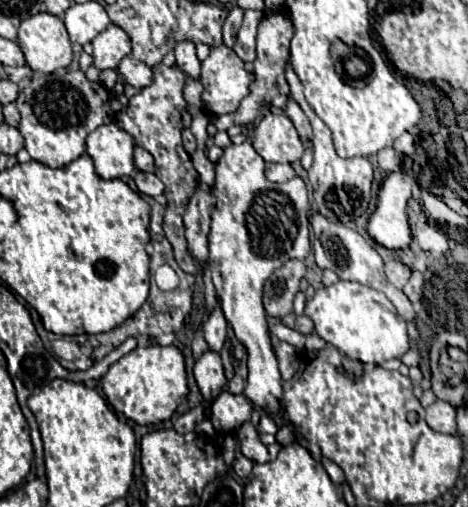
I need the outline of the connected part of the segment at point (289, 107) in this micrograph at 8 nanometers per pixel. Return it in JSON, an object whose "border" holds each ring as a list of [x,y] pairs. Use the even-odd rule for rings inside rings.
{"border":[[[290,96],[288,102],[286,102],[286,116],[294,122],[298,134],[302,138],[312,138],[312,128],[310,128],[310,122],[306,118],[306,114],[302,112],[302,108],[296,104],[296,100]]]}

